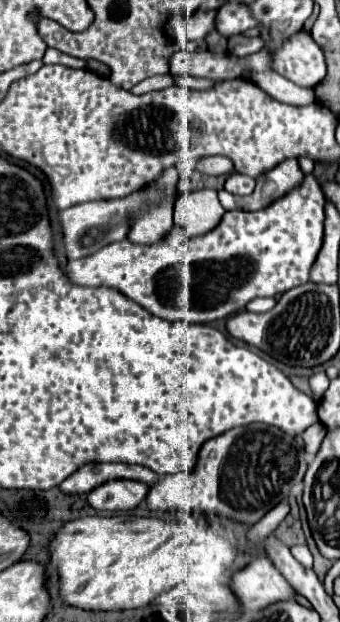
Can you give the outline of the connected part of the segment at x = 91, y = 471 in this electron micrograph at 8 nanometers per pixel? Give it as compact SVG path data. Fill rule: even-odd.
M85 463L61 483L61 489L65 493L89 493L103 481L115 477L137 479L153 485L159 475L143 465L131 465L131 463Z

